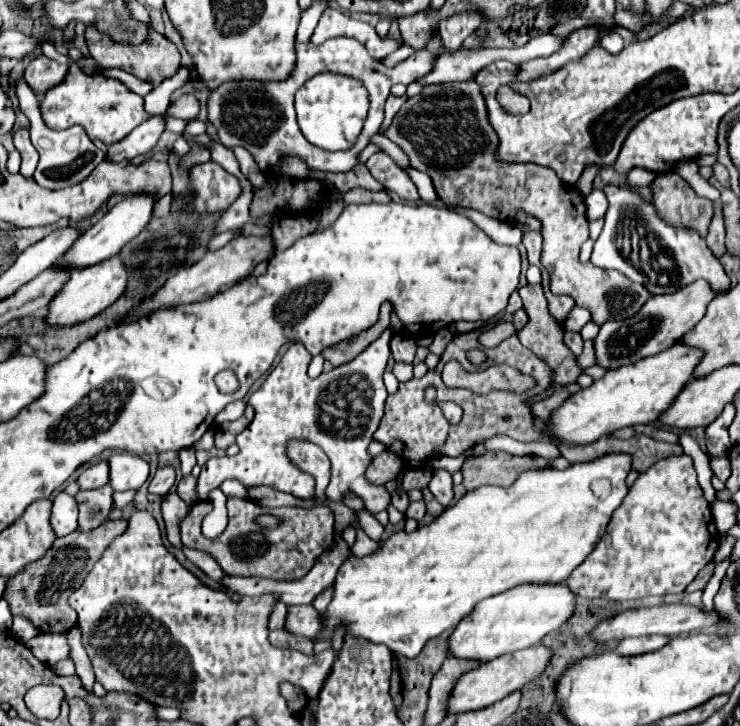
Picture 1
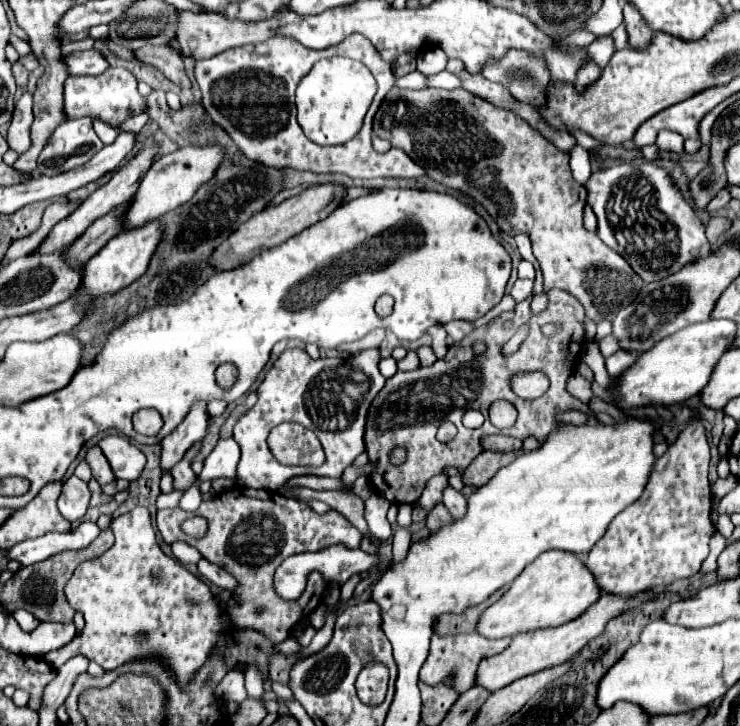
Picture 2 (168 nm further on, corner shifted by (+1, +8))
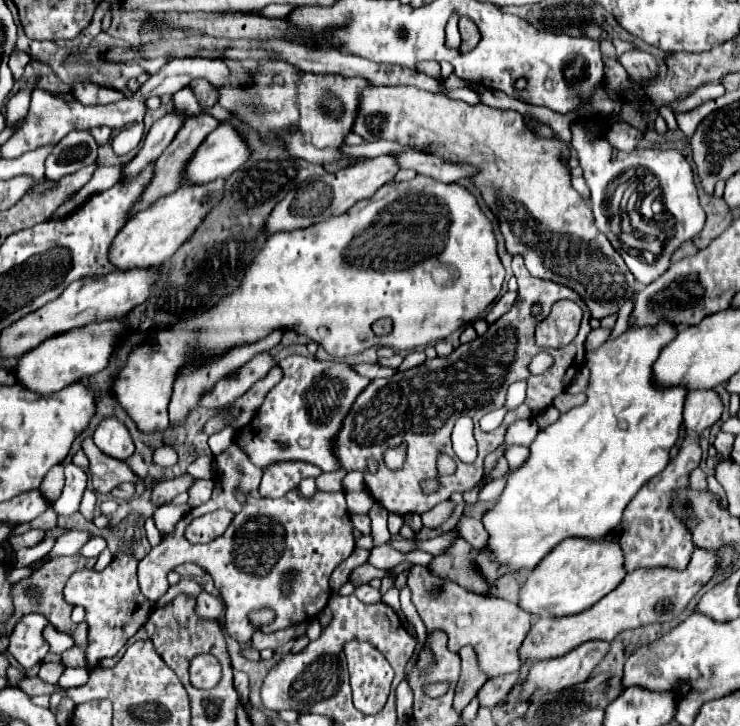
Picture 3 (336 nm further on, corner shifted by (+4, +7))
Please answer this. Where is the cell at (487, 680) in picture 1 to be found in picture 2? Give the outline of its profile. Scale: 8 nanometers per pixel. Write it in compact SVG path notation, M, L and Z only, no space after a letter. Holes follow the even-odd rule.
M605 594L587 612L583 612L579 618L575 618L575 620L563 624L563 626L543 628L543 630L535 630L535 632L523 632L523 634L515 636L513 642L501 654L481 660L481 664L477 668L477 680L475 680L475 684L485 688L487 692L495 692L495 690L511 684L513 680L519 680L523 676L529 676L529 674L535 674L539 670L553 668L555 664L563 664L563 662L571 660L591 638L595 638L595 636L599 636L603 632L605 624L613 616L617 616L617 612L633 608L637 600L641 600L641 598L631 598L627 602L621 596Z

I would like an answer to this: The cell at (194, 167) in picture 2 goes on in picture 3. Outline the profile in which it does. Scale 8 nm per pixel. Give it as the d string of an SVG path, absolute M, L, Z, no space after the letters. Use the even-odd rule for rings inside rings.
M222 123L206 137L190 159L186 167L186 181L208 183L218 177L228 177L248 159L250 147L242 133L234 125Z

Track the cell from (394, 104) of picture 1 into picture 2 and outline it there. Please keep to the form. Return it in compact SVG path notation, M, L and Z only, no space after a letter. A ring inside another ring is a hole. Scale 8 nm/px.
M411 72L403 78L397 78L395 80L395 86L397 88L411 88L411 90L419 90L419 88L425 88L425 76L421 72Z

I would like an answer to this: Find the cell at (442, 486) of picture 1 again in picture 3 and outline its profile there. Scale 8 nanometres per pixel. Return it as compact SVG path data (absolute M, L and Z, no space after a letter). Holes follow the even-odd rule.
M462 515L462 517L460 517L460 521L458 521L458 529L460 529L462 539L466 539L466 541L476 549L476 551L486 553L488 531L484 529L482 521L476 521L476 519L472 519L472 517Z

